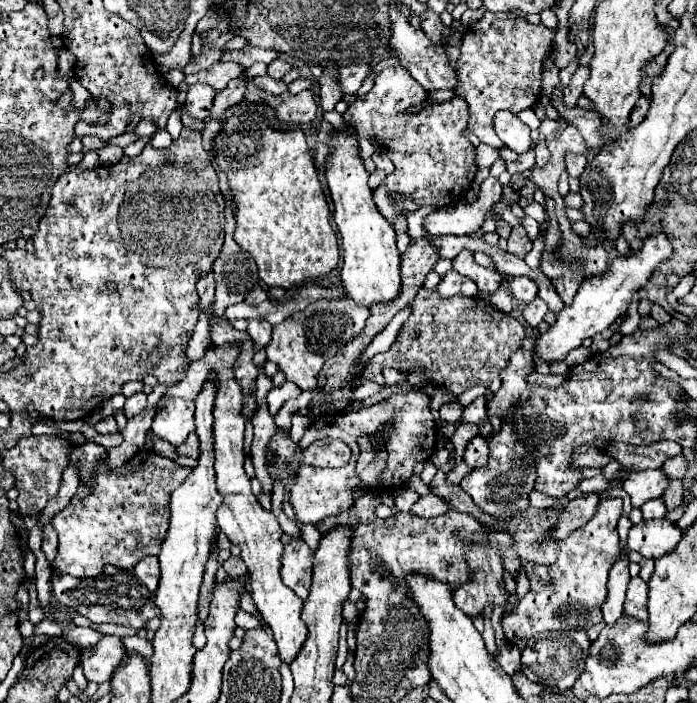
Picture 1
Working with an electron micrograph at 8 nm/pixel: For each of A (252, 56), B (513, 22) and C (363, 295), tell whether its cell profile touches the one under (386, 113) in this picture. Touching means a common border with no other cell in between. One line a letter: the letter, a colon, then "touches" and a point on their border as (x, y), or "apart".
A: apart
B: touches (467, 108)
C: touches (378, 208)

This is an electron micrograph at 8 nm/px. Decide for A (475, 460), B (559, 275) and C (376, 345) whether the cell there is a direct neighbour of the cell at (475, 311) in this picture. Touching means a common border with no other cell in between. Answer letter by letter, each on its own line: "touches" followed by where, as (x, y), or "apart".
A: apart
B: apart
C: touches (391, 343)

